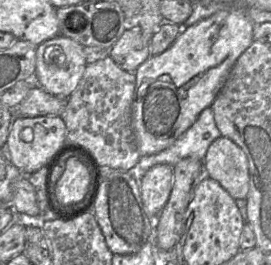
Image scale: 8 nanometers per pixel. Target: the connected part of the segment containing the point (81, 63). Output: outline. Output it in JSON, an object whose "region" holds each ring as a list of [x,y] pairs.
{"region":[[[58,34],[36,47],[34,83],[61,98],[68,98],[78,86],[87,62],[84,47]]]}

